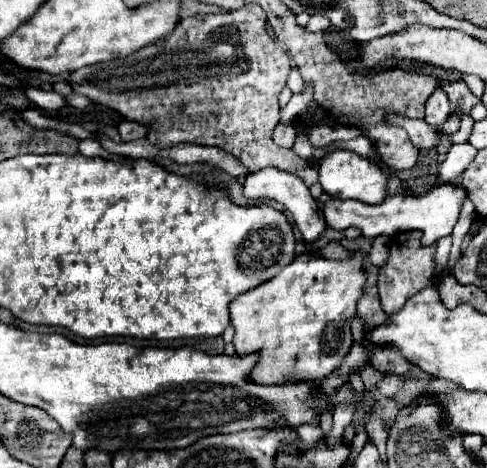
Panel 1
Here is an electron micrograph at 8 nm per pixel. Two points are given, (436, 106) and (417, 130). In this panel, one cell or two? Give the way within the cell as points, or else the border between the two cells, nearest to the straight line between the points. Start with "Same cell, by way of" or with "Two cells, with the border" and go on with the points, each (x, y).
Two cells, with the border (424, 119), (430, 125), (430, 128), (433, 131), (435, 131), (435, 133), (441, 133)

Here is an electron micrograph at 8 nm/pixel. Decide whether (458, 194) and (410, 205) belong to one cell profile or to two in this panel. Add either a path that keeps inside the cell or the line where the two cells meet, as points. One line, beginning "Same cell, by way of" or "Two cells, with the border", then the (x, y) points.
Same cell, by way of (434, 203)

